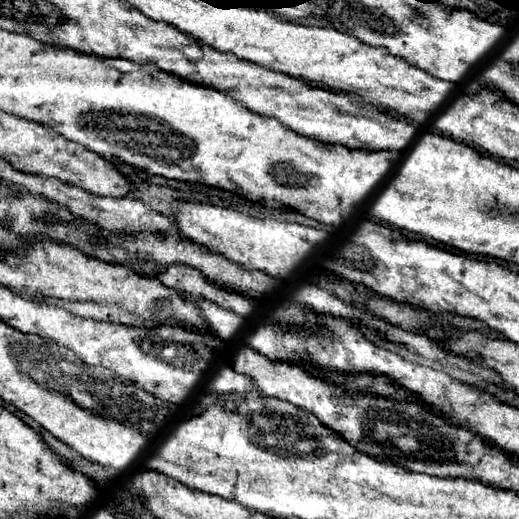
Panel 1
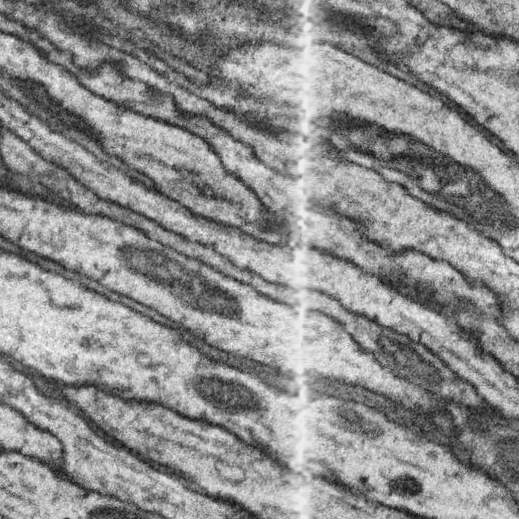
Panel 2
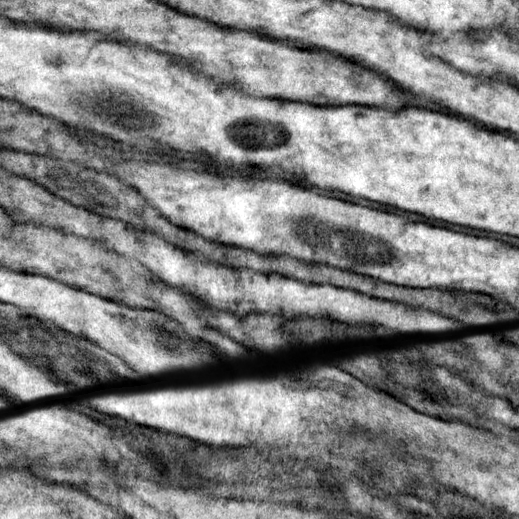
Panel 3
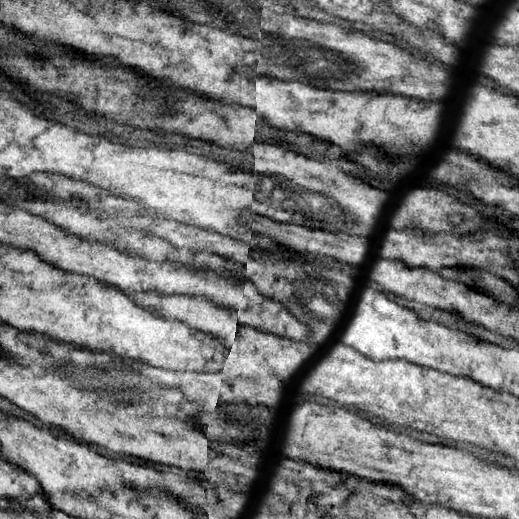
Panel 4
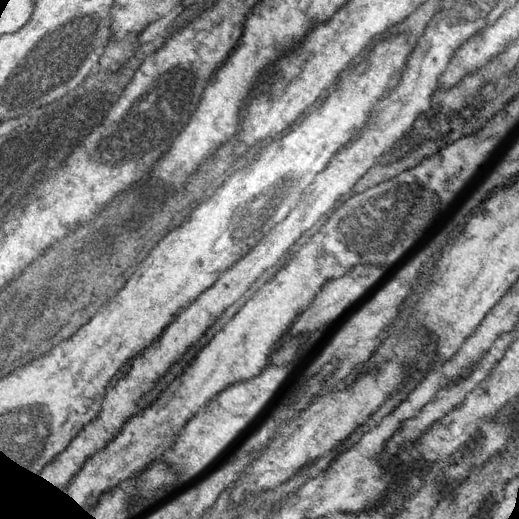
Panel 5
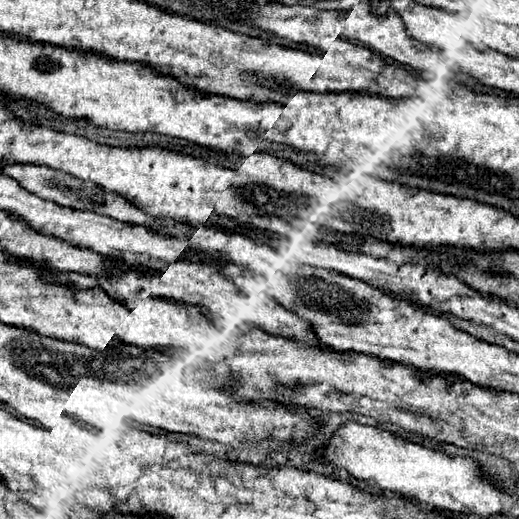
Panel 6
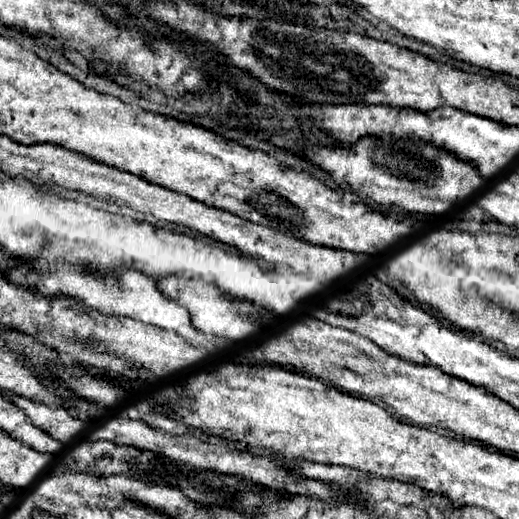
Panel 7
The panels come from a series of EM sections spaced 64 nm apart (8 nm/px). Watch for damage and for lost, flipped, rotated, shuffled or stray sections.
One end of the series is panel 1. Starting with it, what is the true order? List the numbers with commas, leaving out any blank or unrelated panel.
1, 3, 2, 6, 4, 5, 7

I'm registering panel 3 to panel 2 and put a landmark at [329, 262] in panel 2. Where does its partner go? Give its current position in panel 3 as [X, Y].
[184, 285]

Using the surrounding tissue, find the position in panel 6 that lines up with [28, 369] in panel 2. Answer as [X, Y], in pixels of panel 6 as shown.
[463, 85]

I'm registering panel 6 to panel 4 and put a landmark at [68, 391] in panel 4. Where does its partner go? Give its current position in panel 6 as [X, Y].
[45, 383]

